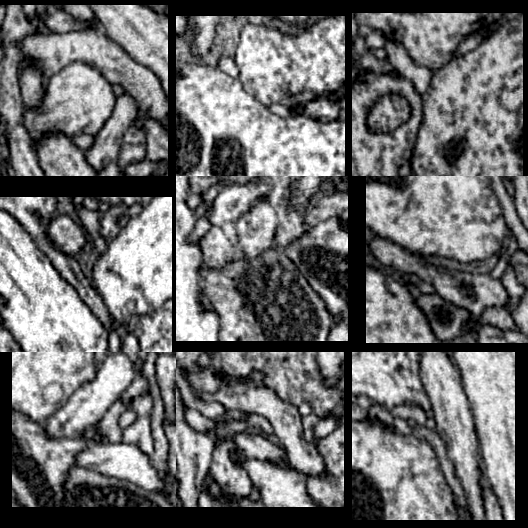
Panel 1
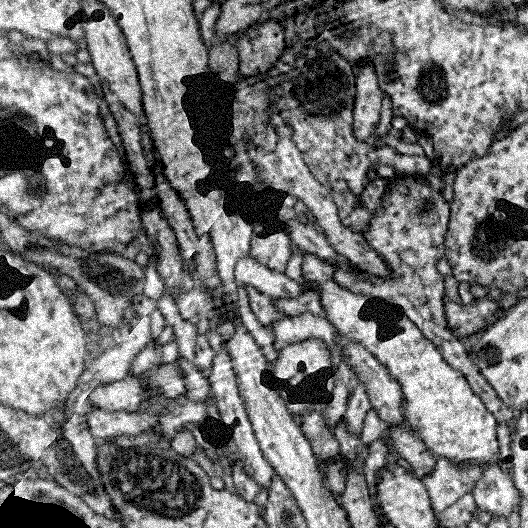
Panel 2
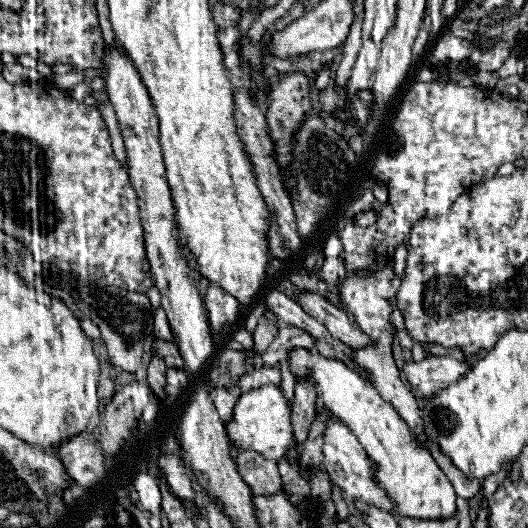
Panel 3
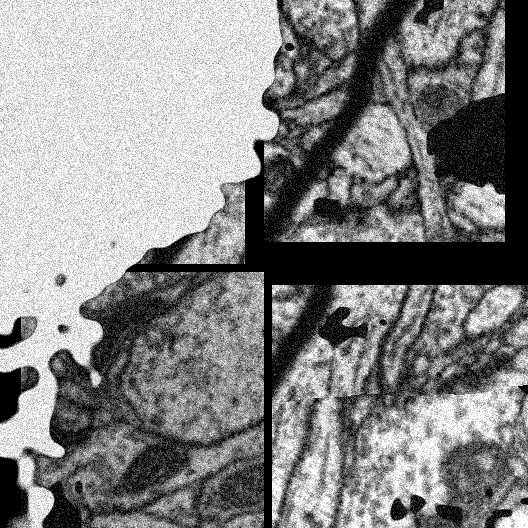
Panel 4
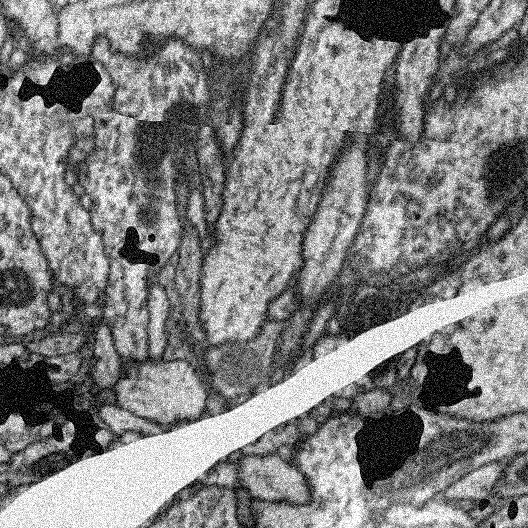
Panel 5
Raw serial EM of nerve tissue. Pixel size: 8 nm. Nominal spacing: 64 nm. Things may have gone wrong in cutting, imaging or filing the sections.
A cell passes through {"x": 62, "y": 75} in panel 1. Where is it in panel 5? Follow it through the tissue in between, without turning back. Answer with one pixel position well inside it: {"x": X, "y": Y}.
{"x": 161, "y": 393}

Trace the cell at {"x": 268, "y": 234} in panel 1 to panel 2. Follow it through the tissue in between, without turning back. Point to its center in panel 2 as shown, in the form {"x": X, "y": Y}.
{"x": 258, "y": 47}

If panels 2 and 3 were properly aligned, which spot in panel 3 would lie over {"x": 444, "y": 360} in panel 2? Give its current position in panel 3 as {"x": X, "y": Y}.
{"x": 401, "y": 422}

